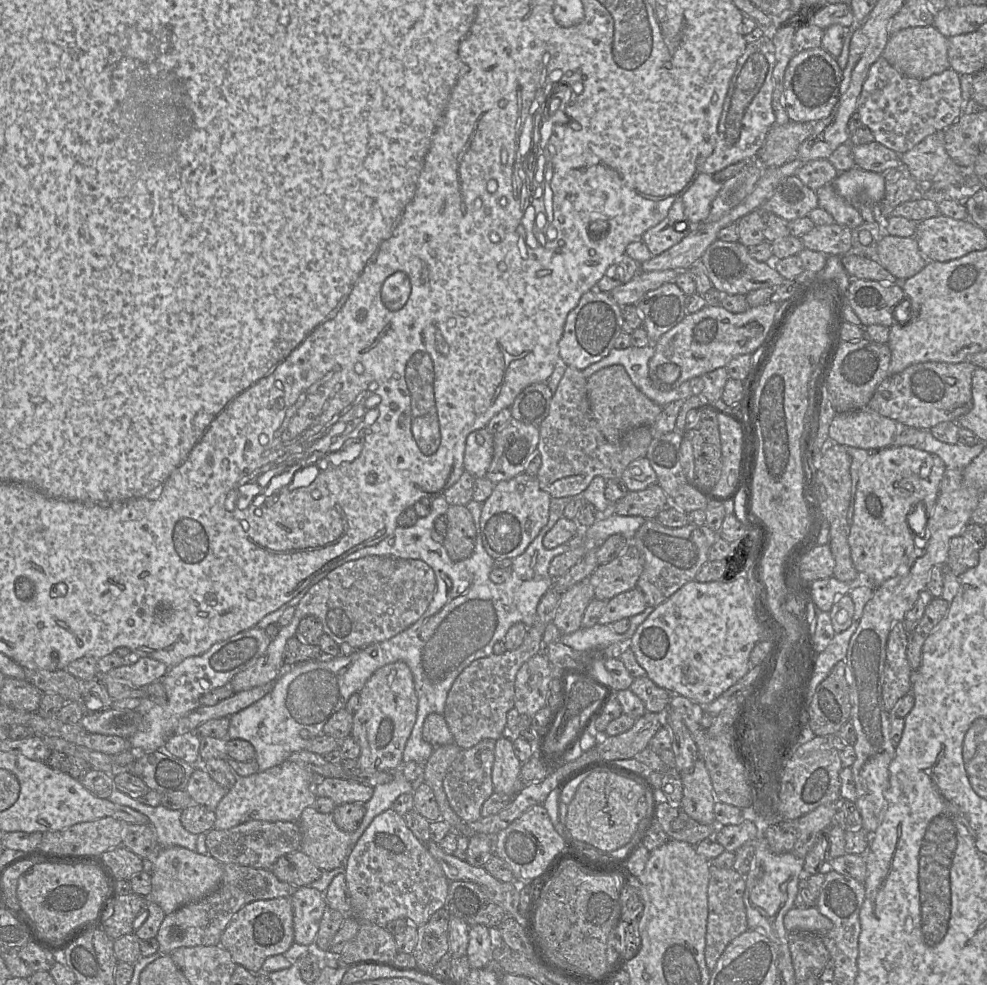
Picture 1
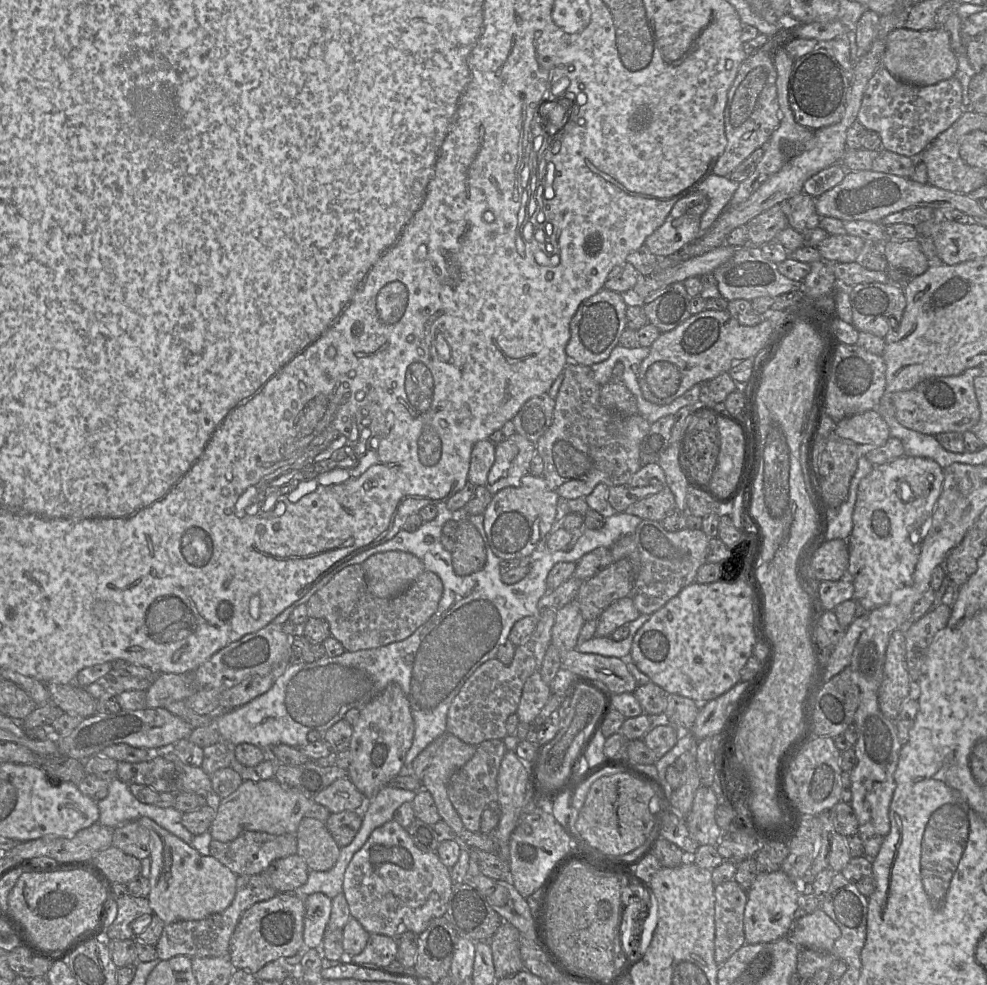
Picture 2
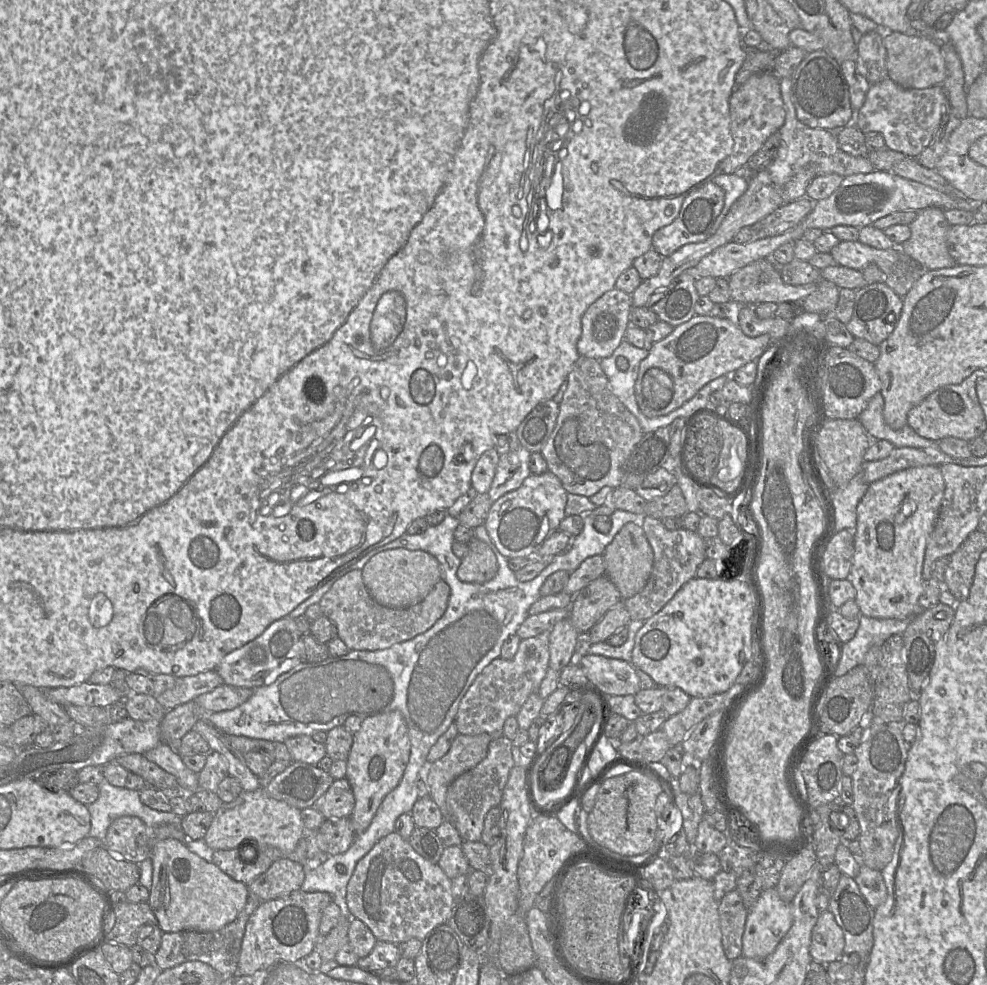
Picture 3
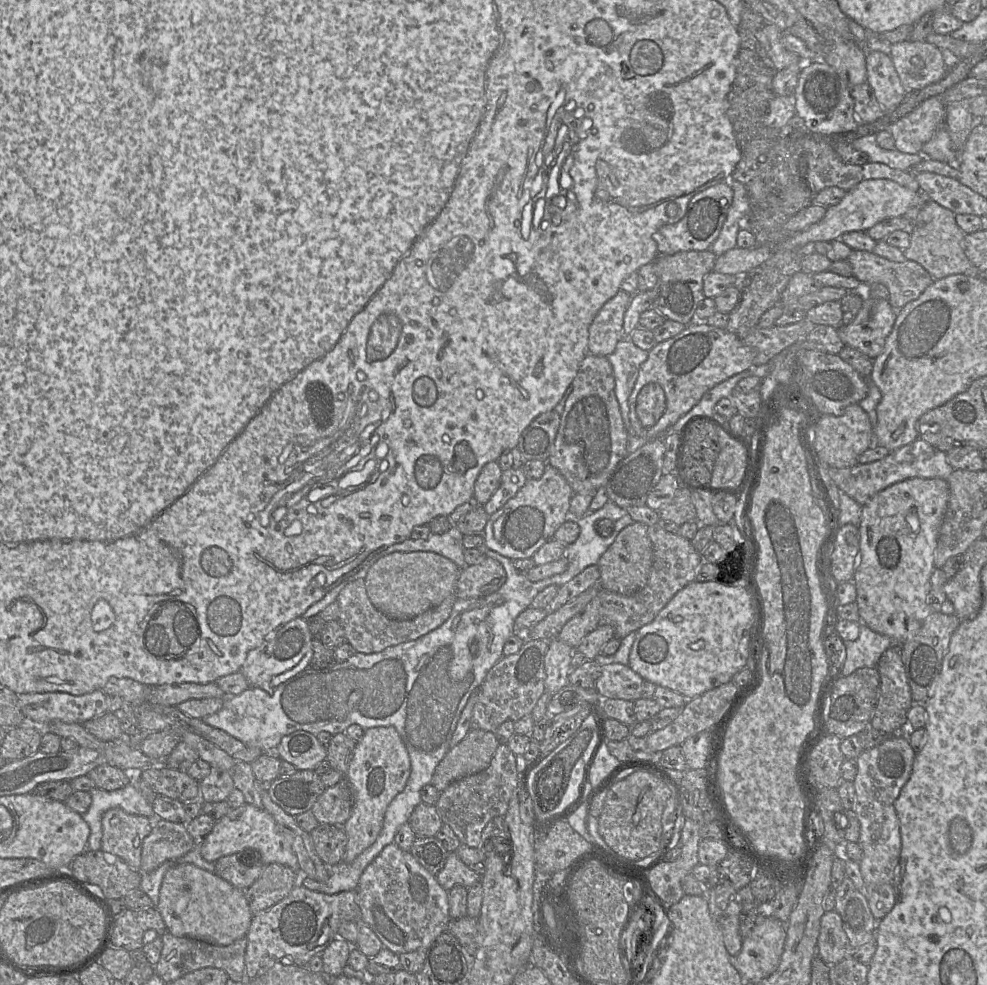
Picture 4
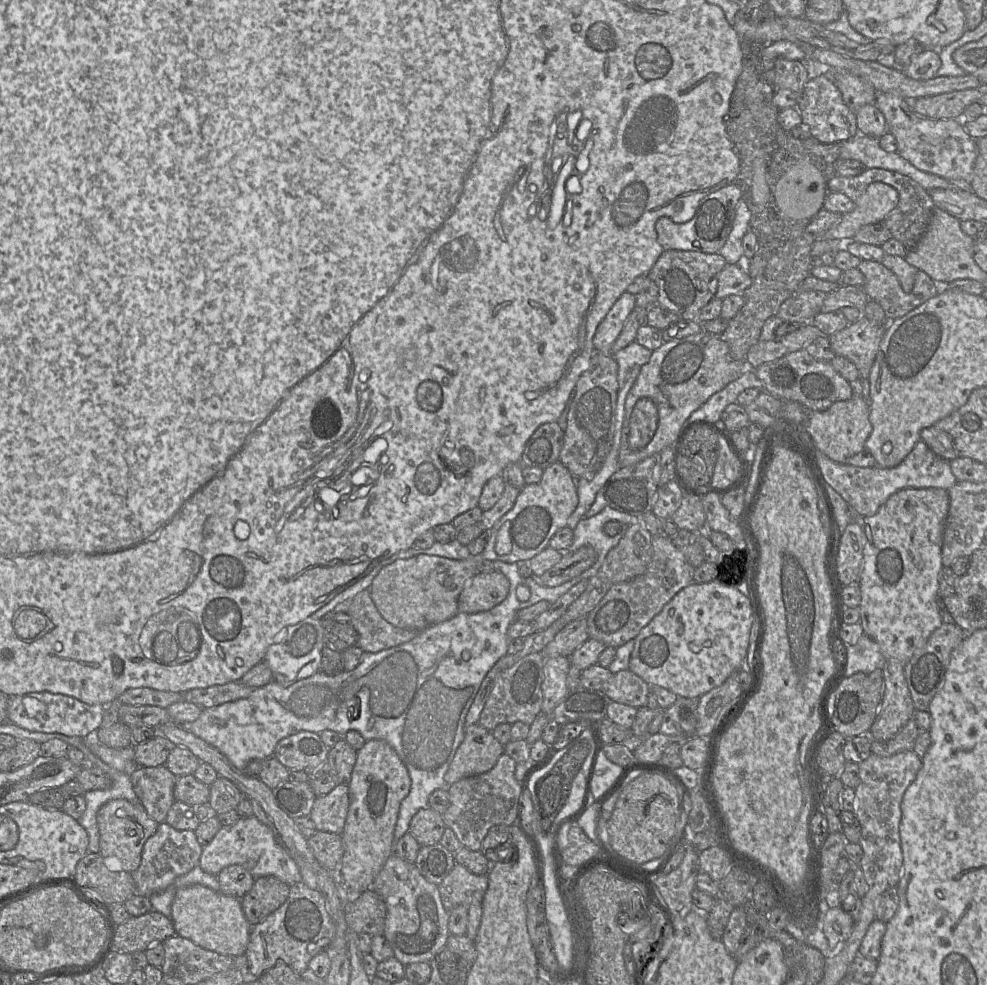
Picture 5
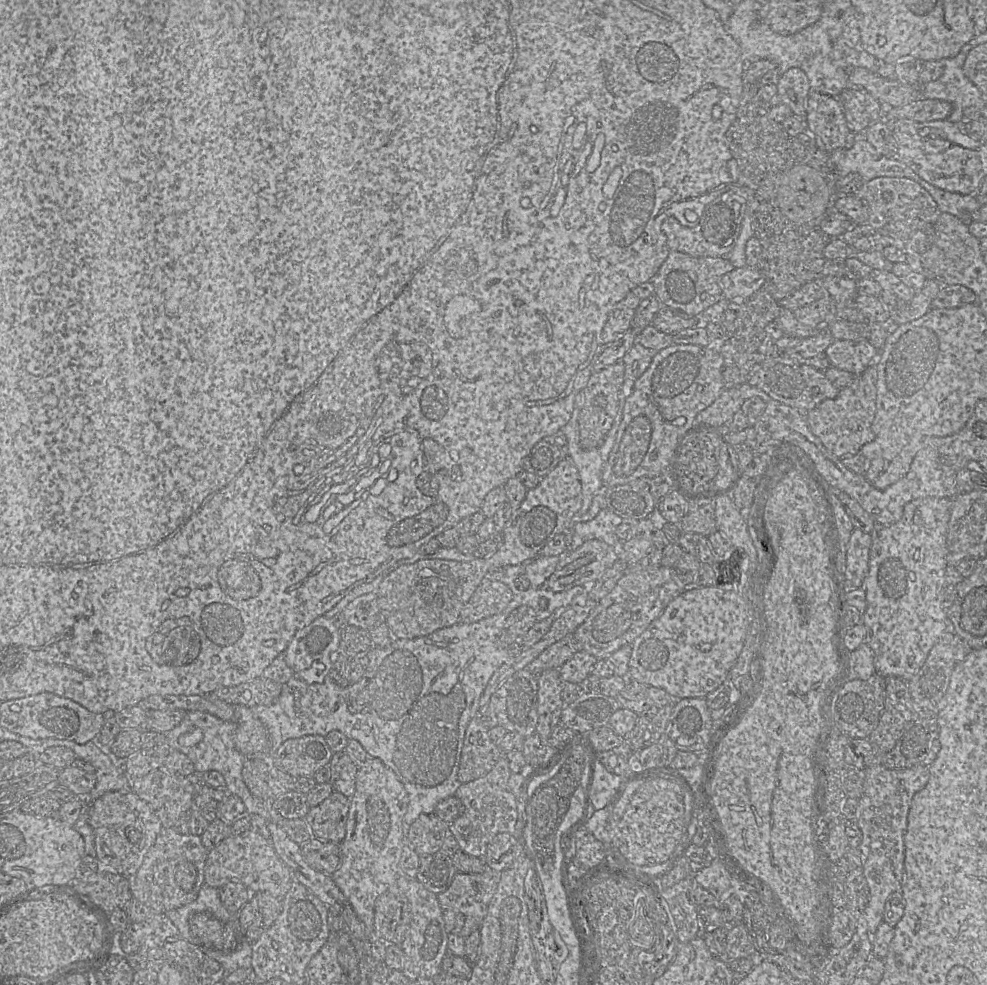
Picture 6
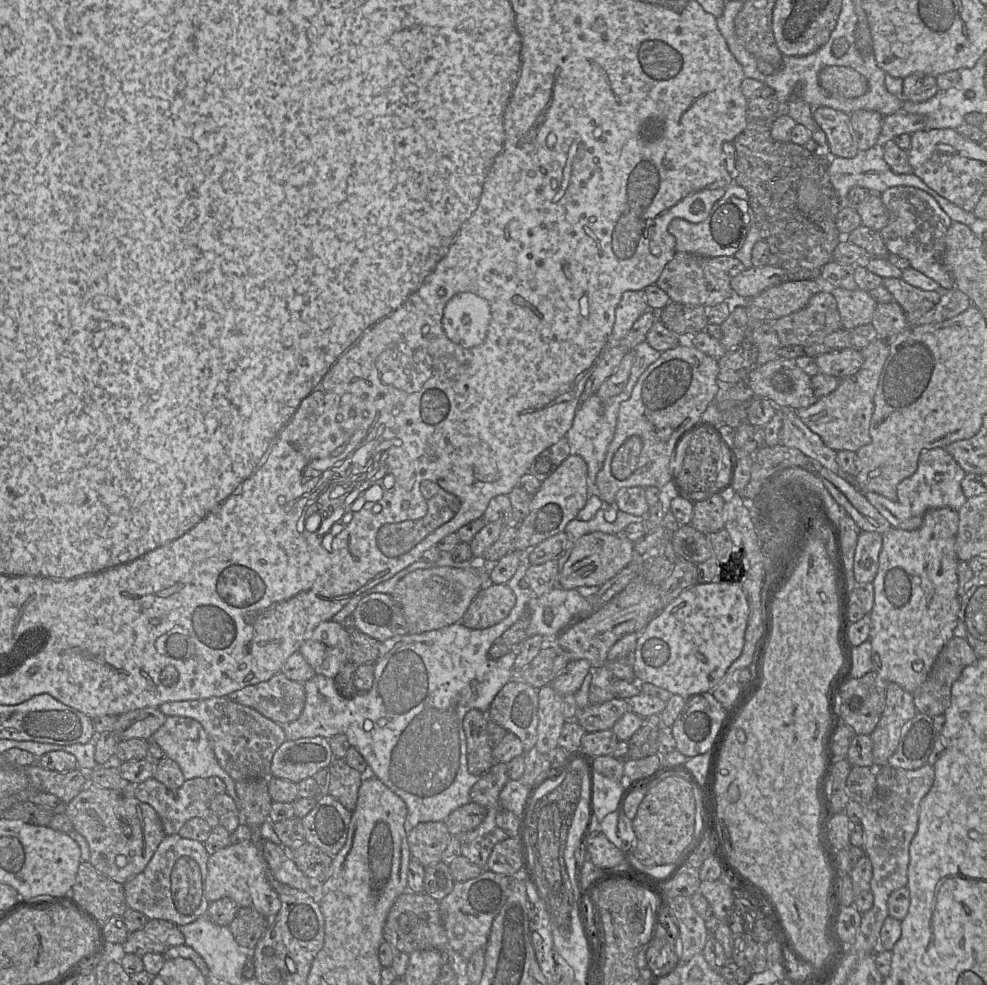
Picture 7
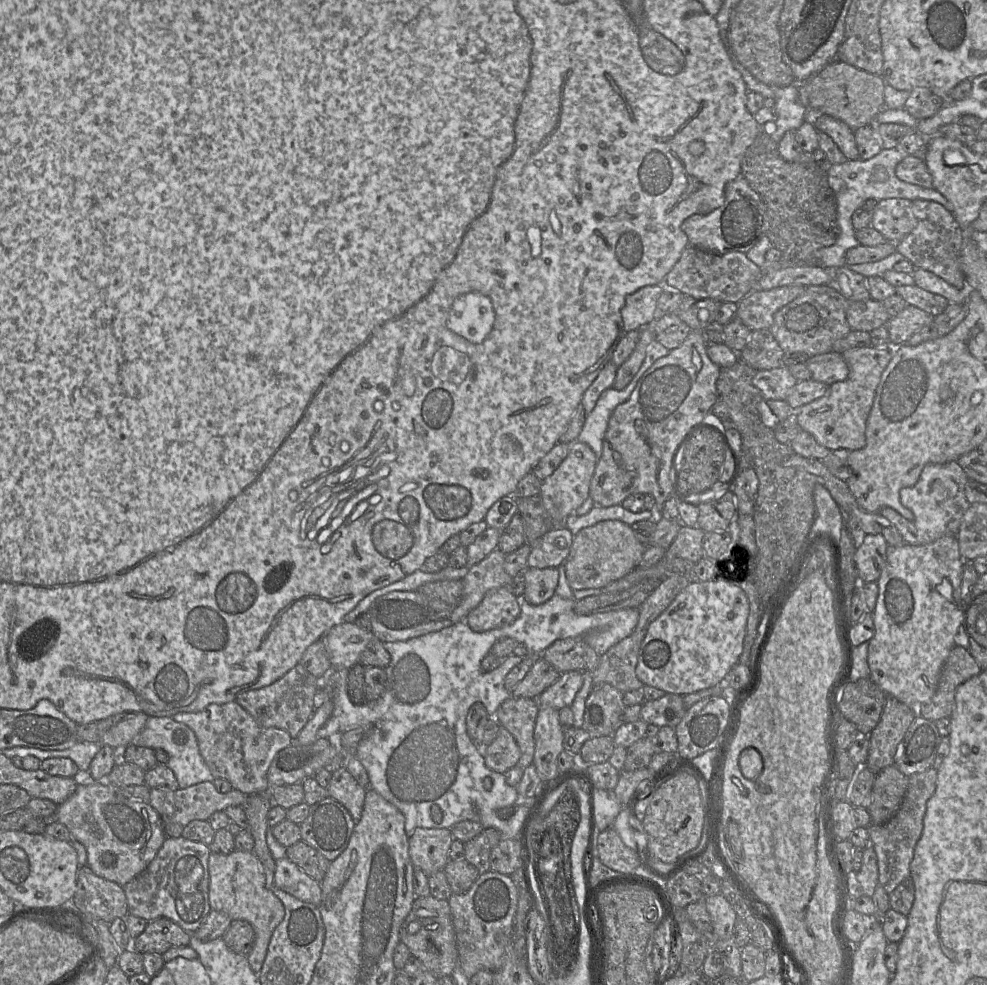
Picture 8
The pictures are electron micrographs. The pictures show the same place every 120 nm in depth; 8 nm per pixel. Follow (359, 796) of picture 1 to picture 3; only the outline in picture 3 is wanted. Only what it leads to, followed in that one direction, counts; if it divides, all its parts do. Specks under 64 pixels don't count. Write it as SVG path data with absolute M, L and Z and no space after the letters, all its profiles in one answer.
M347 778L334 780L312 807L326 819L350 817L355 807L355 797Z

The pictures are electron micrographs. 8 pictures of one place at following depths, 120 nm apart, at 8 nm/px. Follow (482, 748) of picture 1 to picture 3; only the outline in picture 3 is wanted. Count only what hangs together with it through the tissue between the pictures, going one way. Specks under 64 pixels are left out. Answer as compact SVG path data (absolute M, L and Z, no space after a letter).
M505 736L492 739L486 757L475 767L458 776L446 793L447 816L464 841L479 841L488 811L499 806L509 773L516 761L512 755L512 741Z

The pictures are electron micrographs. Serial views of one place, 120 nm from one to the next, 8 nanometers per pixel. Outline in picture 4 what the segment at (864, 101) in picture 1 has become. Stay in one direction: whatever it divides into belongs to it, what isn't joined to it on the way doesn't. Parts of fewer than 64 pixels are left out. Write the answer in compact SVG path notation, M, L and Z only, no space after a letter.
M939 97L923 101L916 109L889 125L886 129L894 139L895 149L918 154L934 132L944 125L945 105Z

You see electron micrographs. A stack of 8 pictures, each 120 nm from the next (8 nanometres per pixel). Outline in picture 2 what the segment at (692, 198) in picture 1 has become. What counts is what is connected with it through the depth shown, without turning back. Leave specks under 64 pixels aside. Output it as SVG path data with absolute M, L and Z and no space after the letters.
M715 174L709 175L698 188L698 191L709 199L709 206L701 217L701 235L711 228L721 213L727 208L739 183L731 181L728 177Z

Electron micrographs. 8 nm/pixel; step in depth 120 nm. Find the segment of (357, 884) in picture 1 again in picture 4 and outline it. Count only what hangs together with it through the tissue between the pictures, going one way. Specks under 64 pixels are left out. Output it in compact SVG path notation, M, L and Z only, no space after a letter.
M394 842L383 848L365 868L355 890L356 902L361 909L361 921L378 936L383 946L396 954L427 949L445 930L450 921L448 891L426 870L410 851L400 849Z

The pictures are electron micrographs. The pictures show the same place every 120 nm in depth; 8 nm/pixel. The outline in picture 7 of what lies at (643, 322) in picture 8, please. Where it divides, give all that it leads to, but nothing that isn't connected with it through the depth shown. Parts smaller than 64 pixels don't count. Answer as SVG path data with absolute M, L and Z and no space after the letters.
M644 291L625 292L615 309L612 327L614 342L620 341L632 328L637 319L649 308Z

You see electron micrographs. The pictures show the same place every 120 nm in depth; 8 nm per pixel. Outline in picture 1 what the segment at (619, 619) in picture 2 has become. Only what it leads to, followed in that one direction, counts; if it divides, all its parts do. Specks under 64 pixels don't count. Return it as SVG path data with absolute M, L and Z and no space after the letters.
M635 587L608 600L598 623L612 624L620 619L635 616L647 607L643 592Z

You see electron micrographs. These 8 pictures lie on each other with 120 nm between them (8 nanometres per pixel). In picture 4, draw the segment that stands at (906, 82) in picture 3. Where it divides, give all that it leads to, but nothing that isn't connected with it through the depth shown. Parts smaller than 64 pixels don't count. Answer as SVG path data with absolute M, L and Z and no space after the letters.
M902 41L891 44L889 57L905 91L938 82L945 75L941 51L927 42Z

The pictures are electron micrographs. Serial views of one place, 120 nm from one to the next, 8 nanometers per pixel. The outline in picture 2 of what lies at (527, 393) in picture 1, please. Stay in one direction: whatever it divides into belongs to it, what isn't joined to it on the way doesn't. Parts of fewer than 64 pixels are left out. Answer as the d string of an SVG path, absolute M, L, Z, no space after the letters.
M548 393L529 399L512 419L515 431L536 445L552 424L554 407Z

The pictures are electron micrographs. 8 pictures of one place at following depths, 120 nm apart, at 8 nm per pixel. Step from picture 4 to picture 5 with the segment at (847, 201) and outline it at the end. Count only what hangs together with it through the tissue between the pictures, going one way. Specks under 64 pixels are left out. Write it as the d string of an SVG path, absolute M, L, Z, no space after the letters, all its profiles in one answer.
M882 182L871 183L856 201L853 211L843 214L836 226L817 239L849 241L863 226L882 222L898 202L894 187Z

